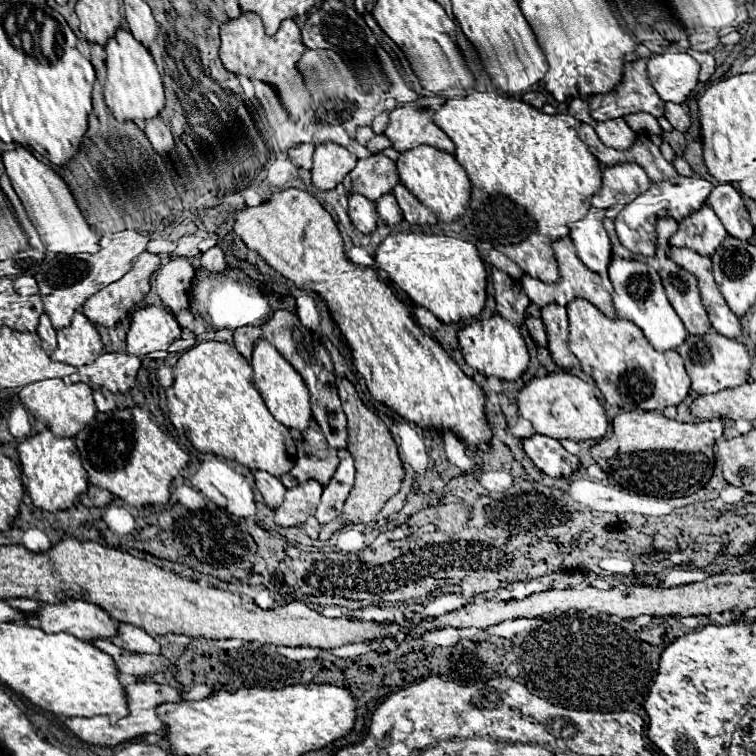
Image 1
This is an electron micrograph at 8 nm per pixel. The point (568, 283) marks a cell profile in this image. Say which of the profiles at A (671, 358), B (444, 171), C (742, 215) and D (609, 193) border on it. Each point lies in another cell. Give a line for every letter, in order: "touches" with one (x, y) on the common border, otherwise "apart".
A: touches (593, 304)
B: apart
C: apart
D: apart

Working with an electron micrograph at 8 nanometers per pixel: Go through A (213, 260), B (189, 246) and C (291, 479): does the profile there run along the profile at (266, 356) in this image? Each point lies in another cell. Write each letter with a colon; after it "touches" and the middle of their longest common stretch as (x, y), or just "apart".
A: apart
B: apart
C: touches (301, 430)

